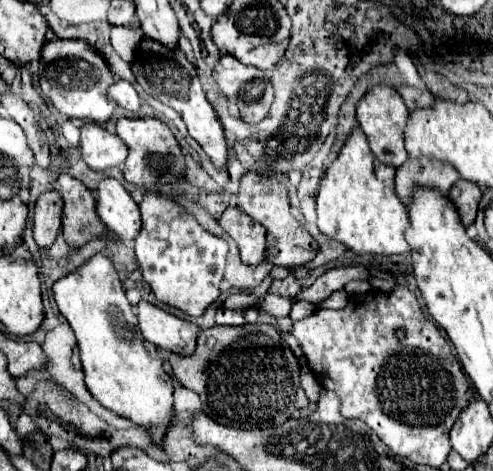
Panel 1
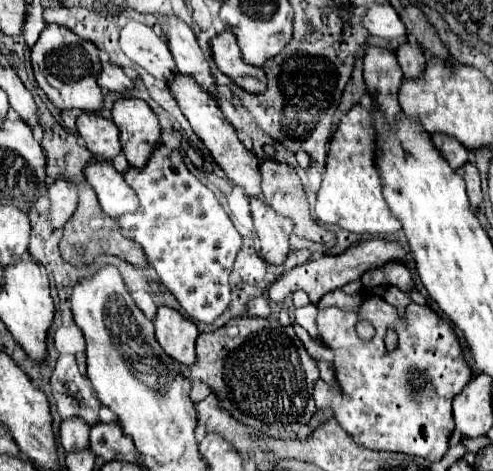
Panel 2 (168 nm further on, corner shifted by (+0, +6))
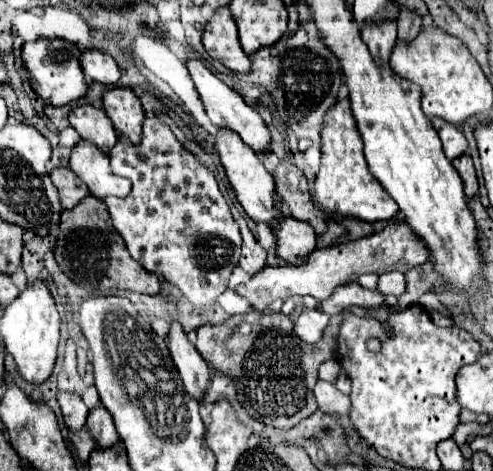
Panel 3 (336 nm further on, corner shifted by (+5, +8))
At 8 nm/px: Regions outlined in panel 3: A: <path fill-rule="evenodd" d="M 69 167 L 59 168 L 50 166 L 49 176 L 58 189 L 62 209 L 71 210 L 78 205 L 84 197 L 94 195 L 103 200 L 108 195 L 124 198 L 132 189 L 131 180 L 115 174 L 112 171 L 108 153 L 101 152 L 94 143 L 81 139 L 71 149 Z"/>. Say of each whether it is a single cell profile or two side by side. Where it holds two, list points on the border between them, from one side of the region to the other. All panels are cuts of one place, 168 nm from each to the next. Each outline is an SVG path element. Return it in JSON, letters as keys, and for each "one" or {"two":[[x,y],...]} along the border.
{"A":{"two":[[69,166],[85,184],[90,194]]}}

